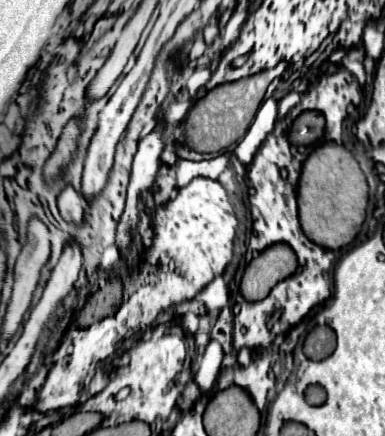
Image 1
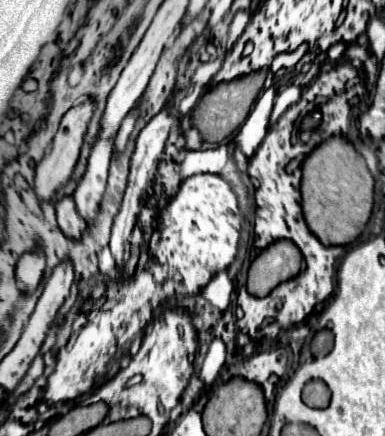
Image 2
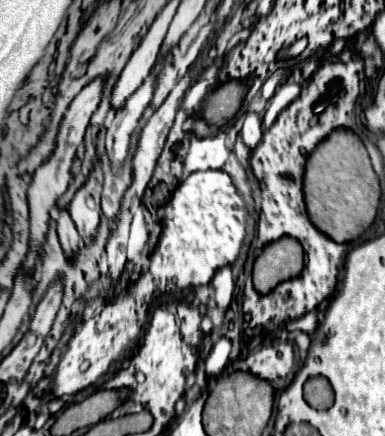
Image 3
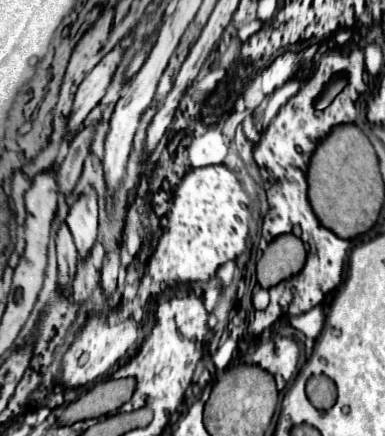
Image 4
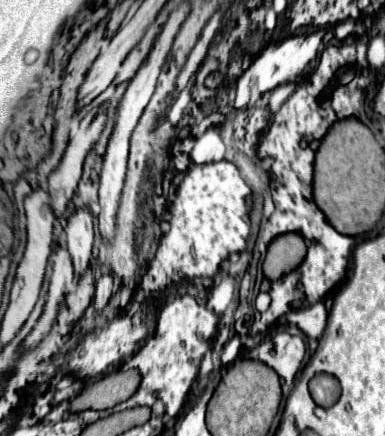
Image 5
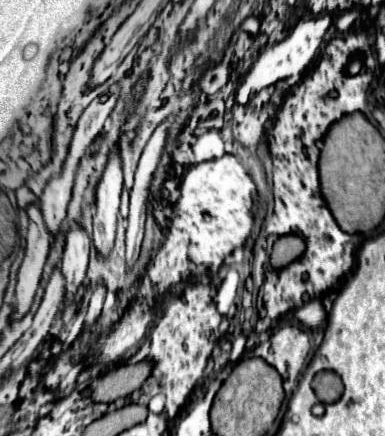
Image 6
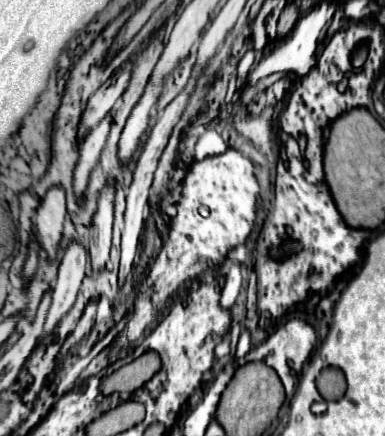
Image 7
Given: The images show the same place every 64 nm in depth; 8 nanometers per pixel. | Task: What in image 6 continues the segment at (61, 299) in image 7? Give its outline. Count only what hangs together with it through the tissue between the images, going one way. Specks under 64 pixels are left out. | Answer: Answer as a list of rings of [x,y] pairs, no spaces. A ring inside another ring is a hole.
[[[82,226],[70,228],[66,232],[66,248],[62,256],[62,272],[66,278],[66,300],[64,302],[70,302],[74,298],[74,292],[82,286],[86,278],[90,246],[92,246],[92,238]]]

